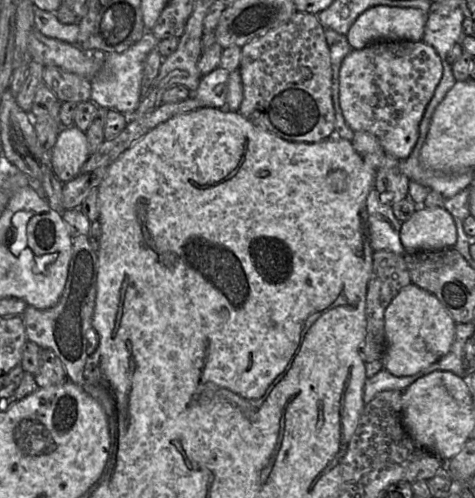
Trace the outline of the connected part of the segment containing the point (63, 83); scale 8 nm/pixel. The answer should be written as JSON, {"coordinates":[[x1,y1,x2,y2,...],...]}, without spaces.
{"coordinates":[[54,65,44,66,43,81,61,102,79,103,91,99,90,81,60,67]]}

